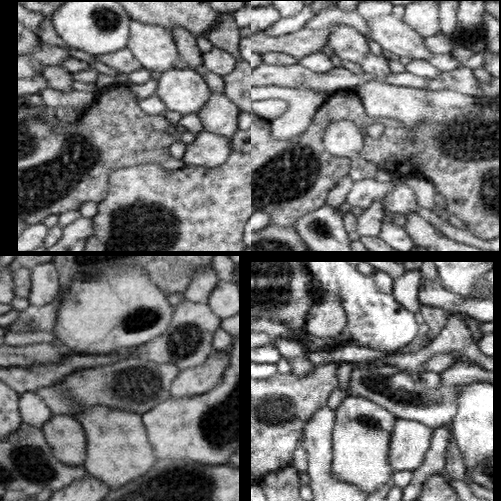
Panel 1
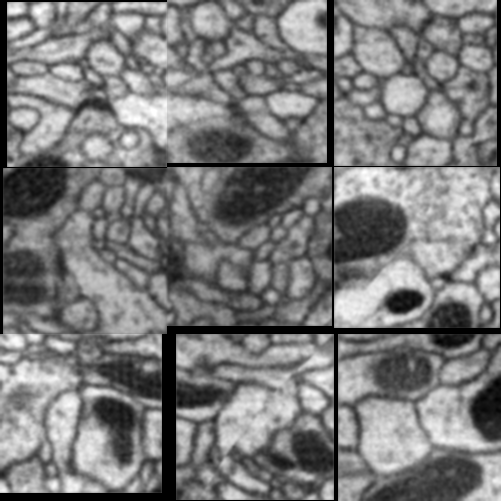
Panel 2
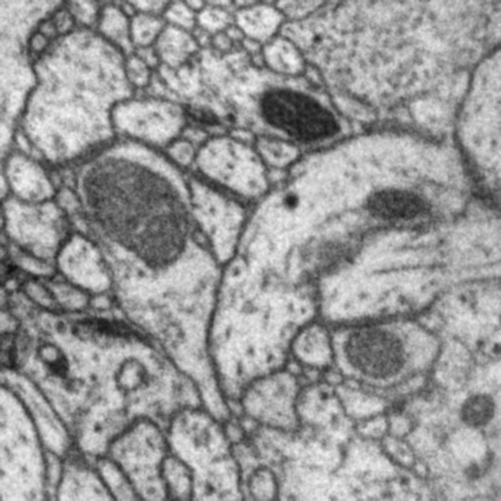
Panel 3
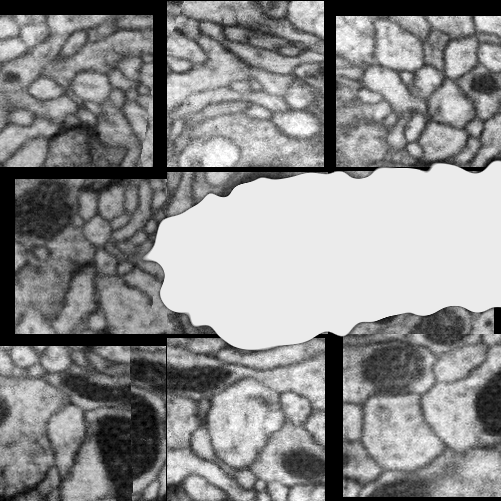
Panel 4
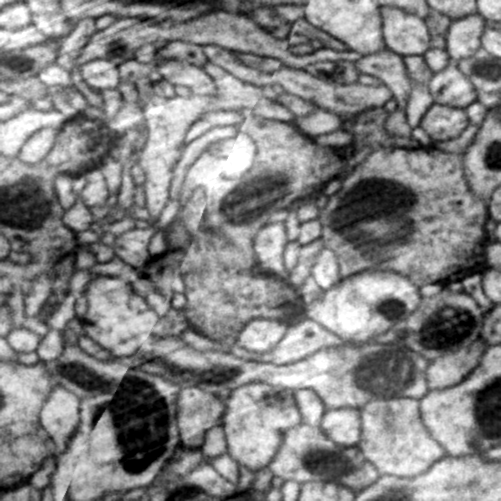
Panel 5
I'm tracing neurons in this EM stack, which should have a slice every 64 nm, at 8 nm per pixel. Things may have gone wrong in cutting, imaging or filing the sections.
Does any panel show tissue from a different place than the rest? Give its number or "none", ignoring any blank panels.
3

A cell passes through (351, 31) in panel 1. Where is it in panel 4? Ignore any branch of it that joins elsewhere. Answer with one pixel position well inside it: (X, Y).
(94, 87)

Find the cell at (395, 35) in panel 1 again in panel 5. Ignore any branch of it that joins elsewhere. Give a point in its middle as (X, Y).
(180, 73)

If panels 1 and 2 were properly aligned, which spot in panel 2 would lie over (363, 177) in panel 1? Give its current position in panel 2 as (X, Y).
(112, 186)

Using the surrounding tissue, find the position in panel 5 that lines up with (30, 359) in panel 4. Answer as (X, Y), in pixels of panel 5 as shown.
(27, 348)

